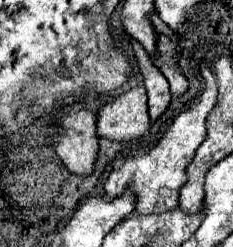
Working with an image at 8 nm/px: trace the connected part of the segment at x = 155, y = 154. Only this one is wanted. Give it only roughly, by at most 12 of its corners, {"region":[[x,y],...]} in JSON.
{"region":[[213,72],[159,144],[113,170],[107,198],[131,188],[137,214],[177,208],[187,166],[217,102]]}

